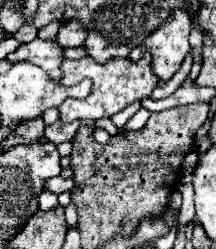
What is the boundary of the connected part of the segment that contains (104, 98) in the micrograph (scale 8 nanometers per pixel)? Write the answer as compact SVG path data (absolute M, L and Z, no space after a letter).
M145 54L139 62L125 60L111 60L105 66L89 64L91 66L91 94L85 100L65 100L59 106L59 120L61 122L73 122L73 120L99 120L99 118L111 118L113 114L121 112L125 106L133 104L135 100L149 98L153 88L157 86L157 76L153 76L153 70L149 68L149 54Z

